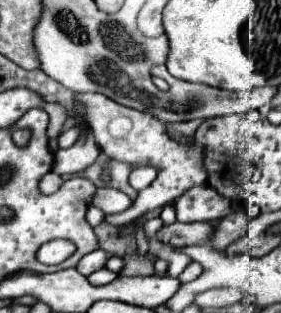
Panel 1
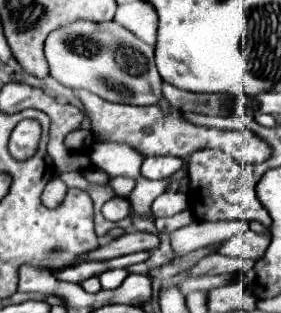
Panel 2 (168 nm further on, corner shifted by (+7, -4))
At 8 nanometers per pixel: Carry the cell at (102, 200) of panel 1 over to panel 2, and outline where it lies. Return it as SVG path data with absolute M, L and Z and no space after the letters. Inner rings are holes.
M112 197L108 203L104 203L102 213L104 213L104 217L106 217L108 221L120 221L120 219L128 217L128 213L130 213L130 203L128 203L128 199Z

